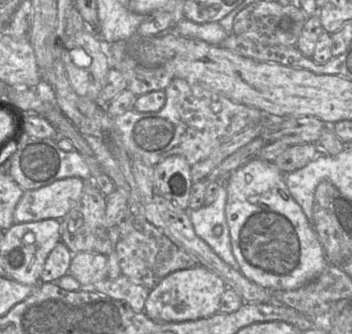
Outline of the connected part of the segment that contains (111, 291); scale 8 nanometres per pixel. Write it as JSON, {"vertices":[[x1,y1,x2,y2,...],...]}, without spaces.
{"vertices":[[123,274,116,279,107,278,95,283,91,288,82,289,92,289,115,300,124,301,137,313,144,312,145,301,150,292,147,288,133,283]]}

